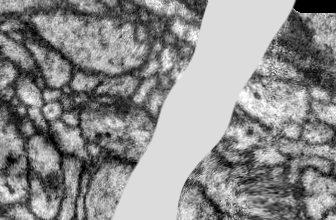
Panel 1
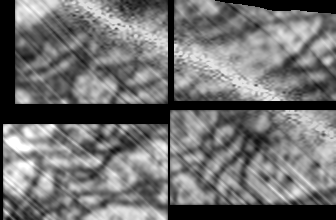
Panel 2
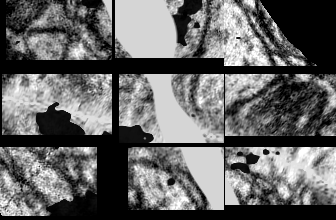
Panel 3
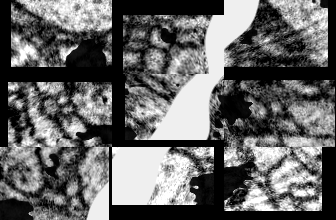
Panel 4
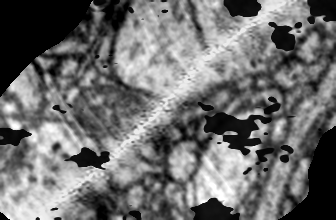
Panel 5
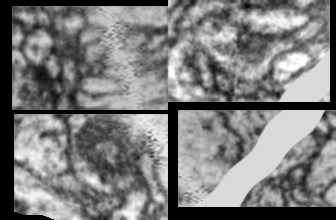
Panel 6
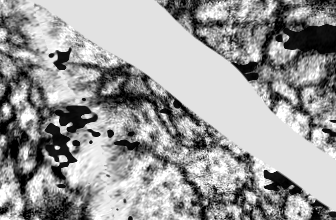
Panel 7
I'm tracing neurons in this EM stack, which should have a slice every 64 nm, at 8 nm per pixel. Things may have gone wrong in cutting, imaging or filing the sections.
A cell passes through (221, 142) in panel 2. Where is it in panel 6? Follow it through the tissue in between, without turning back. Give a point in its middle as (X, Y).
(96, 85)

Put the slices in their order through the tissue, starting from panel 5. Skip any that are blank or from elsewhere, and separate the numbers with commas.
5, 3, 6, 7, 1, 4, 2

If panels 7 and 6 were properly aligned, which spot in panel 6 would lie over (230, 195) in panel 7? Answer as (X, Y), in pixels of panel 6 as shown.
(280, 175)

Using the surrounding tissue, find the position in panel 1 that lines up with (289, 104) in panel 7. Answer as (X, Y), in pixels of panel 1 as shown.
(327, 176)

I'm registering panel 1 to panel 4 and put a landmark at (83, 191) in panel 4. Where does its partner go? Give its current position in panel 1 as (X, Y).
(88, 218)

